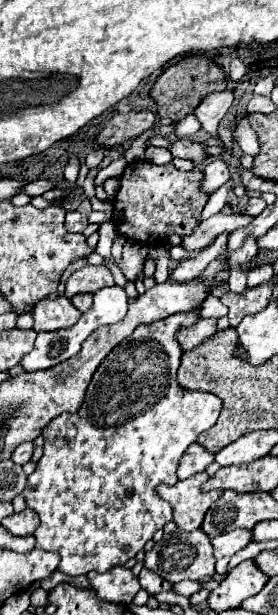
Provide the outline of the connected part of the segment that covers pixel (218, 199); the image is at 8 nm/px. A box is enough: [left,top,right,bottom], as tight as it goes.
[202,179,234,219]

